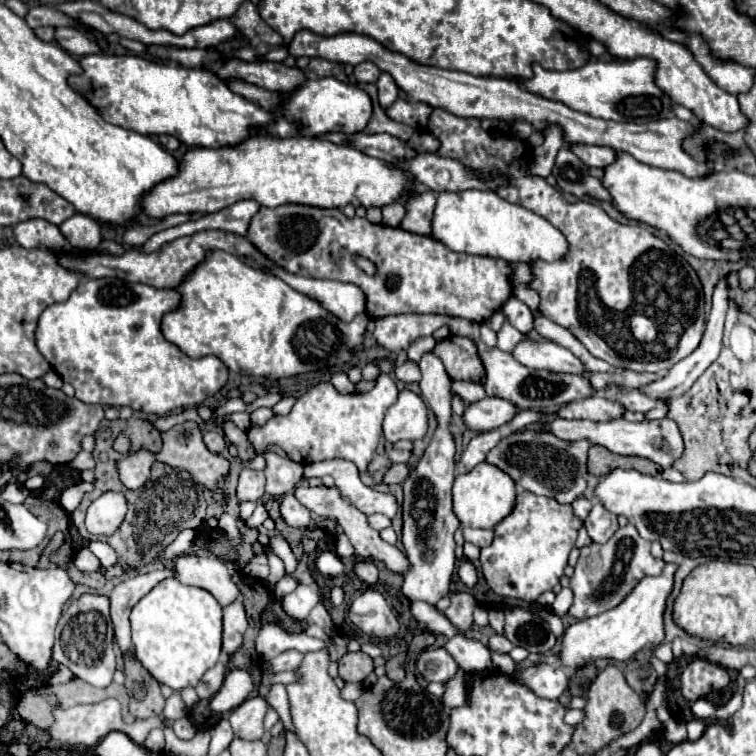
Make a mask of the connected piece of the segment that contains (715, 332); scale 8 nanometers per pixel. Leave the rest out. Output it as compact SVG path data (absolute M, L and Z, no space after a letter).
M721 278L713 290L713 306L711 306L711 314L709 314L709 320L707 320L707 326L705 326L705 334L701 338L701 344L697 346L697 350L693 354L689 354L687 358L683 358L681 362L677 362L677 366L673 366L669 370L669 374L653 384L647 384L645 386L645 392L647 396L655 398L655 400L665 400L665 398L671 398L671 396L681 396L685 394L693 382L713 364L713 360L719 356L719 350L721 350L721 338L723 338L723 322L725 322L725 312L727 312L727 294L729 294L729 286L727 286L727 280Z

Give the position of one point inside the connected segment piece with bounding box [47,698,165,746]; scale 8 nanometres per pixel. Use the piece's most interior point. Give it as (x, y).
(83, 725)

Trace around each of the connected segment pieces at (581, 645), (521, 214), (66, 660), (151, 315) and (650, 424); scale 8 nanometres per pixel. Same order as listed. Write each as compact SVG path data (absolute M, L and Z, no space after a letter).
M665 564L665 570L657 578L643 578L635 590L621 602L621 606L607 610L605 614L579 620L571 624L563 634L563 644L559 652L559 662L565 668L581 668L593 660L605 658L615 662L627 662L633 658L639 650L647 646L657 646L663 642L663 610L665 600L673 588L673 574L677 570L677 564Z
M475 188L437 194L437 204L431 220L431 236L453 252L503 258L507 262L531 262L537 258L553 262L561 260L567 250L565 236L545 218L533 214L523 206L499 198L491 190Z
M83 594L79 600L73 600L63 618L57 624L57 642L53 648L53 660L67 666L77 678L89 682L97 688L107 688L115 672L115 654L113 654L113 624L109 618L109 598L97 594Z
M87 278L87 280L81 280L79 286L71 292L71 296L65 300L65 302L59 302L59 304L51 304L43 310L43 314L39 316L37 320L37 328L35 328L35 344L37 344L37 350L43 354L43 358L49 362L49 366L63 378L63 382L71 382L71 386L75 388L75 396L85 402L85 404L101 404L101 406L115 406L115 408L121 408L121 406L129 406L133 408L135 412L143 412L143 414L157 414L157 416L163 416L175 408L189 408L189 406L199 406L207 396L213 396L219 388L225 386L227 382L227 366L215 358L215 356L203 356L203 358L189 358L185 356L175 344L169 344L163 334L161 334L161 316L169 310L175 310L179 306L179 300L181 296L177 294L177 290L157 290L153 286L147 286L147 284L131 284L131 282L123 282L119 278Z
M661 418L661 420L643 420L643 422L627 422L627 420L609 420L609 422L593 422L593 420L543 420L541 430L551 432L553 436L565 440L565 442L575 442L575 440L589 440L591 444L605 446L613 454L621 456L641 456L647 460L653 460L655 464L667 468L671 466L683 450L683 438L679 434L677 424L671 418Z

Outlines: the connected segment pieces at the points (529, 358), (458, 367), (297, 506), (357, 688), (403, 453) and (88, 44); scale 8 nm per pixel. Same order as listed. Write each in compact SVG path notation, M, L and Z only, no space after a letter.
M525 338L515 346L511 352L513 358L535 370L551 370L551 372L567 372L567 374L585 374L583 364L579 358L575 358L567 348L563 348L557 342L551 340L535 340L535 338Z
M449 336L437 342L433 354L437 354L443 360L449 378L483 382L485 370L481 366L477 346L471 340L461 336Z
M285 494L285 498L281 500L281 516L293 528L305 528L311 522L311 512L301 506L301 502L293 498L293 494Z
M345 684L341 688L341 698L343 700L357 700L363 694L363 684Z
M385 442L385 452L387 452L389 460L395 462L395 464L397 464L397 462L407 462L409 456L411 456L411 452L407 452L407 450L395 450L391 442Z
M57 28L55 30L55 42L67 50L73 56L85 56L85 54L95 54L99 52L97 44L91 42L83 32L77 28Z

